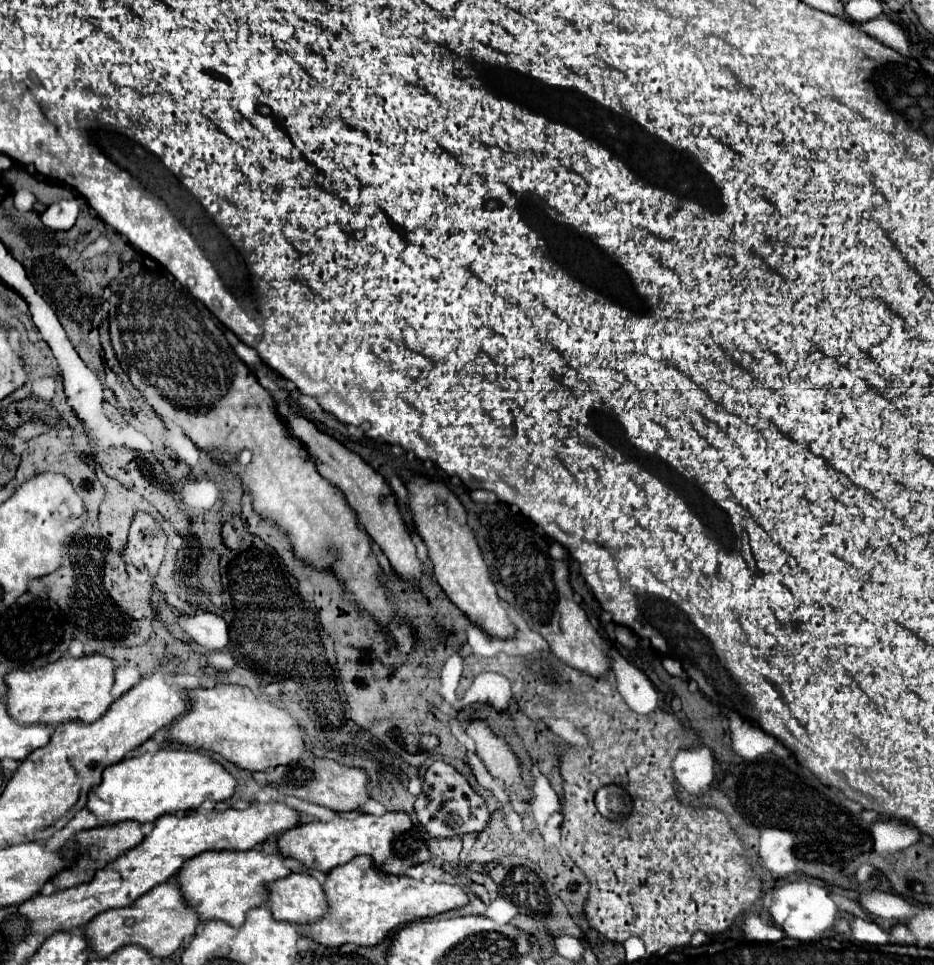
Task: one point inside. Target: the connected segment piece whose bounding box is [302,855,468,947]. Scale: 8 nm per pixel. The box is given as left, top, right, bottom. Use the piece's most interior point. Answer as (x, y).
(364, 905)

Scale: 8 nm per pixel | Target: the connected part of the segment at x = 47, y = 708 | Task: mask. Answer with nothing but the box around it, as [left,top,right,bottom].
[4,655,114,725]

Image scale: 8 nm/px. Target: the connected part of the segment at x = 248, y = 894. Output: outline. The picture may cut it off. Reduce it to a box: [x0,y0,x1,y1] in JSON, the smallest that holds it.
[176,849,290,927]

